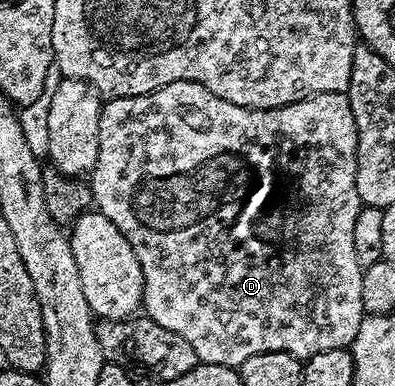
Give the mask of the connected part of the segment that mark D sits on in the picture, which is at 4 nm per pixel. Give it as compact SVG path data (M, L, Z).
M181 79L172 85L164 85L147 95L133 95L132 97L112 99L102 103L100 133L98 134L98 156L96 157L94 170L89 172L88 182L90 184L93 206L101 211L104 217L108 217L108 221L112 221L112 225L116 225L116 229L120 229L120 233L124 233L128 245L132 245L132 253L136 253L136 261L140 261L140 269L142 270L142 307L144 308L145 318L150 323L164 325L164 329L172 329L172 333L177 333L179 337L184 337L184 341L188 341L188 345L192 345L192 349L196 349L196 357L201 362L228 365L237 369L241 367L244 361L248 361L248 357L256 357L256 353L283 351L305 361L316 353L324 353L328 349L336 349L337 347L349 348L353 344L364 318L364 301L360 297L362 267L356 261L356 253L352 249L352 229L356 225L356 213L364 206L362 198L358 196L358 190L356 189L357 156L358 130L356 129L356 121L352 117L352 105L347 92L320 93L319 95L314 95L311 99L301 99L283 107L269 107L263 111L257 111L254 107L232 105L232 101L224 101L220 97L216 97L216 93L204 89L204 85L189 83Z

